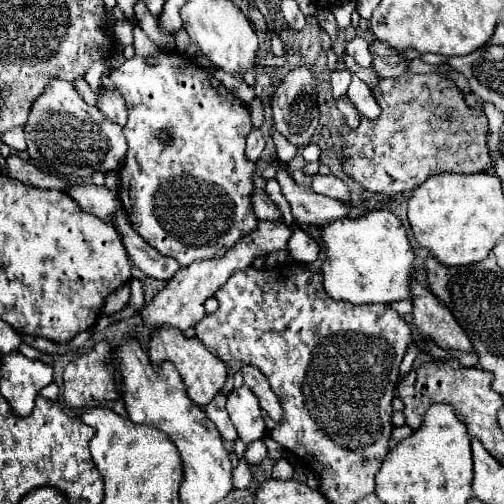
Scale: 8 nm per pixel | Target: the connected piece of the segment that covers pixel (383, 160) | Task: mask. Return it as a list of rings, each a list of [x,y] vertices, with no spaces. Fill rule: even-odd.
[[[405,73],[399,79],[381,79],[373,97],[381,105],[381,115],[375,121],[361,119],[359,129],[345,129],[345,151],[339,155],[343,169],[349,177],[355,177],[365,189],[395,195],[401,191],[417,189],[425,179],[437,173],[479,173],[493,167],[487,149],[487,117],[483,111],[471,111],[465,107],[463,95],[449,79],[437,77],[437,73],[417,75]]]

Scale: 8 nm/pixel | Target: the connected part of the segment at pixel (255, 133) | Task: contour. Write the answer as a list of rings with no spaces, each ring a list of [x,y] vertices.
[[[253,127],[253,129],[249,131],[249,135],[247,135],[247,149],[245,149],[245,153],[247,153],[247,157],[249,157],[251,161],[257,161],[257,159],[261,157],[263,149],[265,149],[263,133],[261,133],[261,129]]]

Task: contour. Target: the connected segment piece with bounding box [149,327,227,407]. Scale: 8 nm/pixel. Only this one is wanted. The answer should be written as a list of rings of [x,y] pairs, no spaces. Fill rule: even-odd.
[[[163,327],[153,333],[151,343],[149,343],[149,359],[155,369],[159,369],[165,361],[173,363],[187,387],[189,399],[199,407],[205,407],[221,391],[221,387],[225,385],[225,379],[227,379],[227,365],[221,359],[217,359],[203,345],[203,341],[199,341],[197,337],[189,339],[183,335],[183,331],[175,329],[175,327]]]

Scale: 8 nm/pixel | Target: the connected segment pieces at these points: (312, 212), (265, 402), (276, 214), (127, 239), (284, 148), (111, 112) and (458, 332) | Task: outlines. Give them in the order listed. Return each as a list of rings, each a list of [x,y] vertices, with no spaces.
[[[279,169],[275,179],[279,181],[281,193],[289,201],[293,217],[301,229],[307,229],[307,225],[327,225],[331,221],[349,217],[351,205],[327,195],[319,195],[311,187],[297,185],[285,169]]]
[[[243,365],[241,369],[244,383],[252,390],[255,394],[255,397],[259,399],[261,407],[269,413],[269,417],[279,423],[281,417],[283,417],[283,411],[281,411],[281,405],[279,405],[279,399],[275,397],[267,377],[263,375],[260,371],[257,371],[253,365]]]
[[[255,189],[251,199],[253,199],[253,209],[255,209],[255,213],[261,221],[271,221],[271,223],[281,223],[283,221],[281,207],[265,191]]]
[[[118,211],[113,215],[113,223],[123,237],[123,245],[127,249],[129,259],[147,275],[153,279],[161,279],[161,281],[169,281],[177,271],[179,271],[179,263],[173,257],[165,257],[161,255],[157,249],[151,249],[151,245],[147,245],[133,229],[129,218],[124,211]]]
[[[273,129],[273,139],[275,139],[275,145],[277,145],[277,157],[287,165],[297,155],[299,149],[295,145],[291,145],[287,139],[283,139],[283,135],[277,133],[275,129]]]
[[[105,89],[103,93],[99,93],[97,107],[105,113],[107,119],[111,119],[111,121],[115,121],[119,125],[127,123],[127,107],[125,107],[125,101],[123,101],[119,91]]]
[[[413,281],[411,291],[413,291],[413,327],[421,335],[431,337],[445,351],[453,349],[463,353],[475,353],[471,339],[461,329],[457,319],[433,293],[429,295],[429,289]]]

